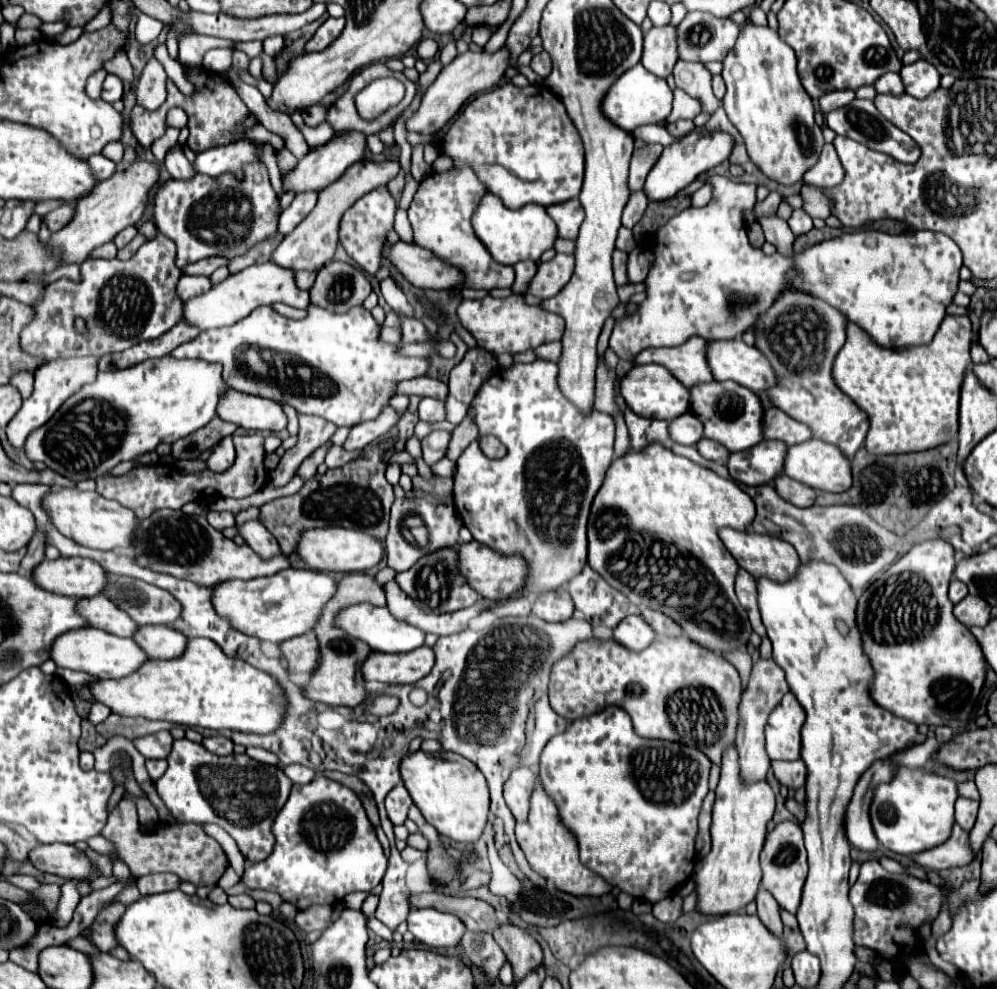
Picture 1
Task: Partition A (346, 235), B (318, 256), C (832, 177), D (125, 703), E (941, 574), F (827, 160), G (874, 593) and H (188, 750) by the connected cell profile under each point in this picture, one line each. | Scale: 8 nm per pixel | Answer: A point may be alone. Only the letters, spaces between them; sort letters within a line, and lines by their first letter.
A
B
C F
D
E G
H

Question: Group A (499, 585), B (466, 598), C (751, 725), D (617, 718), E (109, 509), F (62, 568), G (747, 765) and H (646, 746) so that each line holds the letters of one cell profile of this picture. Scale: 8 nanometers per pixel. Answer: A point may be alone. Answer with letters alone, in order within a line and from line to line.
A
B
C G
D H
E
F

